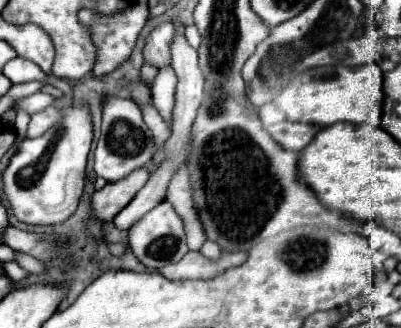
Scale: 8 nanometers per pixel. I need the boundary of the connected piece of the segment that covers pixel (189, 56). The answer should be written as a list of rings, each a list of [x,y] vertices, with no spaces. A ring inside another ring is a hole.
[[[177,36],[173,42],[173,70],[177,74],[177,90],[175,90],[175,106],[171,112],[171,138],[169,150],[171,154],[183,154],[183,140],[197,116],[201,98],[203,98],[203,74],[199,68],[199,54],[193,50],[183,36]]]

